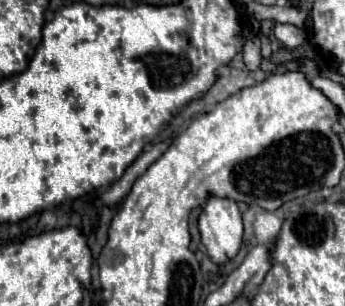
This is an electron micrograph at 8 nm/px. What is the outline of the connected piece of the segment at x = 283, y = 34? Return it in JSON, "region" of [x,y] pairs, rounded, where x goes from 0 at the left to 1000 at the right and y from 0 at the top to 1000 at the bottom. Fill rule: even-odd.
{"region":[[[800,75],[794,88],[794,114],[806,134],[817,134],[829,154],[852,160],[852,154],[870,154],[881,134],[887,134],[887,108],[852,82],[817,82],[817,75]]]}

